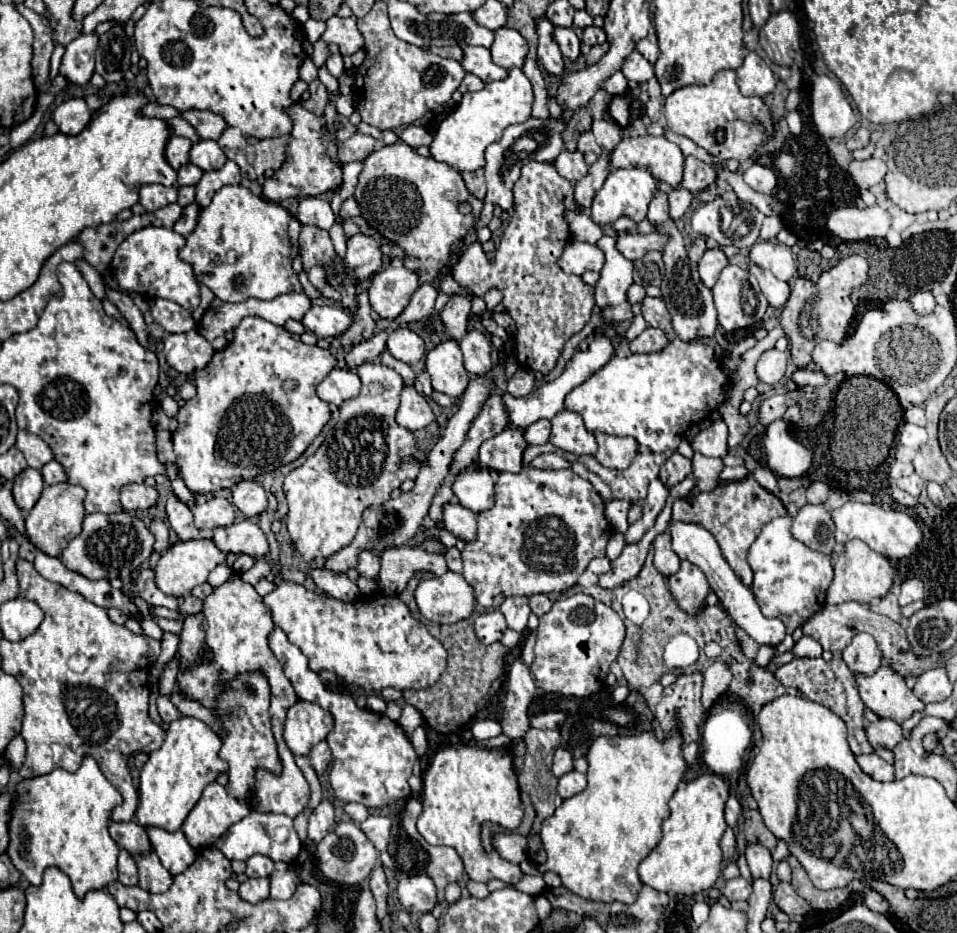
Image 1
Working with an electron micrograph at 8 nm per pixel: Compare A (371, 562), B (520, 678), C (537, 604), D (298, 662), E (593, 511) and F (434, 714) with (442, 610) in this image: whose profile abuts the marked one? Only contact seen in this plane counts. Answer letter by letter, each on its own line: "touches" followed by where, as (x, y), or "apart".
A: apart
B: apart
C: apart
D: apart
E: touches (471, 587)
F: touches (424, 616)

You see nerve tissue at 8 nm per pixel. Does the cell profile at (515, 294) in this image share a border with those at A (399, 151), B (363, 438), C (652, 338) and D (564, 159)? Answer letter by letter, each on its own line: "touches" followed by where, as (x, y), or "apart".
A: touches (466, 249)
B: apart
C: apart
D: touches (562, 174)

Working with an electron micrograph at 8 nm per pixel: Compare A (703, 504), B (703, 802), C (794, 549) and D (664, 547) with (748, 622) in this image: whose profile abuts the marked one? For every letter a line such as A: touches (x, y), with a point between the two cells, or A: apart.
A: touches (718, 547)
B: apart
C: touches (764, 614)
D: touches (672, 546)

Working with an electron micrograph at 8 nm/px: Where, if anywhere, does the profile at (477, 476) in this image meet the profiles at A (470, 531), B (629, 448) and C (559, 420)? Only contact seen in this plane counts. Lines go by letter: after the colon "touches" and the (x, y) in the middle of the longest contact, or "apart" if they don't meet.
A: touches (466, 507)
B: apart
C: apart

